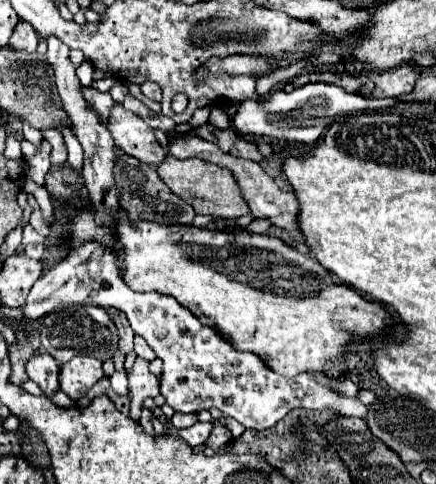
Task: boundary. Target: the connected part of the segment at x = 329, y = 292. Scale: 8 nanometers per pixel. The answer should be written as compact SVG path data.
M89 207L77 209L77 213L67 221L67 227L71 233L69 247L81 245L79 241L101 241L103 245L109 245L117 257L121 279L125 285L129 285L129 289L141 293L157 291L173 297L177 303L193 311L201 323L217 329L219 335L233 343L237 351L257 353L265 365L283 377L315 371L343 377L341 359L347 353L345 343L349 339L377 335L393 325L379 303L363 299L355 289L343 283L335 283L327 269L321 267L311 253L301 255L277 237L223 233L199 229L193 225L157 225L149 221L131 221L123 209L117 213L117 225L113 229L105 229L105 225L93 223L93 213L89 213Z

